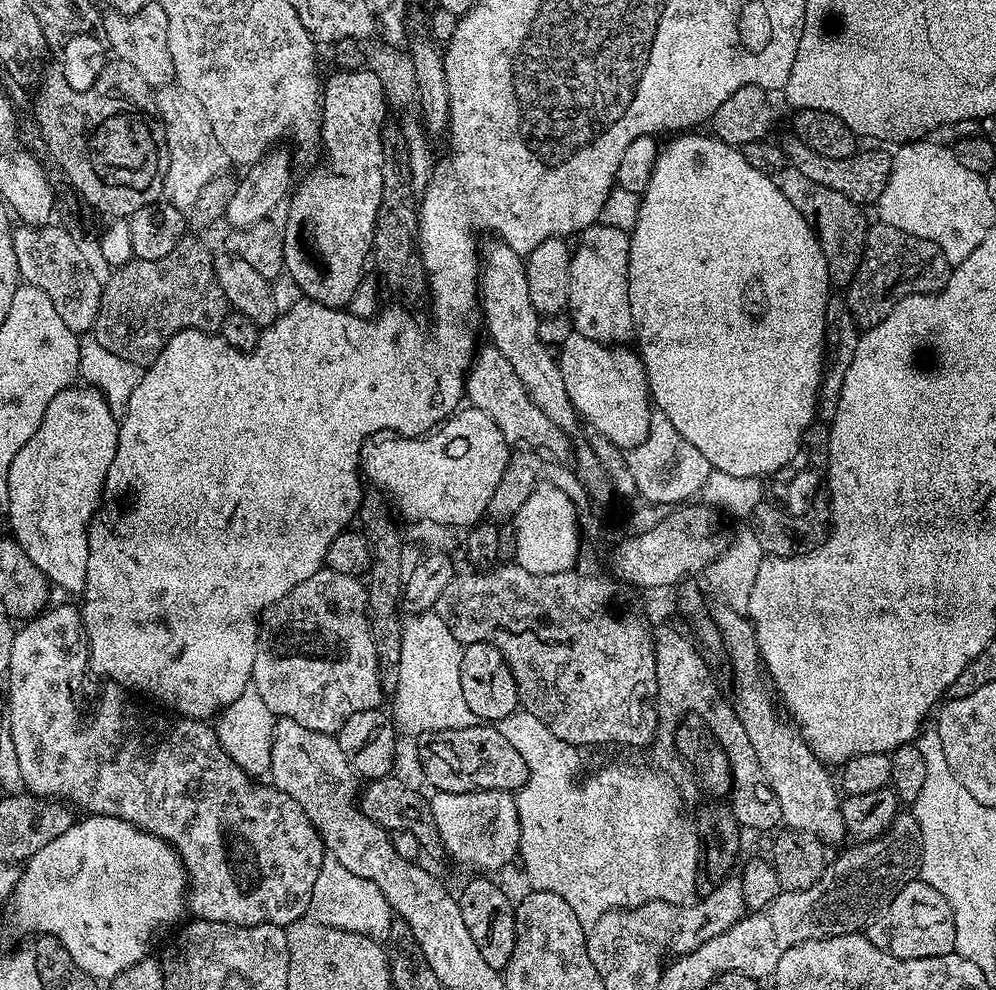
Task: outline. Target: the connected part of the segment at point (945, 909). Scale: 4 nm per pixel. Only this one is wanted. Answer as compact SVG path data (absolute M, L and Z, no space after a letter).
M919 878L898 890L884 913L868 925L866 935L874 942L874 946L903 960L951 956L956 951L954 914L950 902L946 902L946 898L942 898L934 886Z

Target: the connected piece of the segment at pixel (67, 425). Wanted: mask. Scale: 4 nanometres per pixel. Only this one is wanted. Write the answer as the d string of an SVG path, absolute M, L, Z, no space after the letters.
M71 386L64 388L60 393L54 395L53 401L46 408L45 416L42 418L41 425L37 432L14 454L14 462L10 462L10 478L8 479L8 498L6 507L8 507L8 524L12 527L11 535L21 550L42 570L42 574L48 579L49 585L62 588L66 592L83 593L86 586L86 558L88 557L88 525L92 523L97 508L100 507L100 501L104 494L104 479L110 470L110 462L114 462L114 454L118 450L118 434L120 425L118 417L110 410L106 398L96 388L87 386Z

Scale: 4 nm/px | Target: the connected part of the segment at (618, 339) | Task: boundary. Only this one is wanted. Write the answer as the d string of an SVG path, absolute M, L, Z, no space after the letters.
M597 222L584 229L579 240L580 245L575 245L568 271L570 294L566 316L572 319L571 327L600 344L627 345L634 336L628 293L631 235L622 229Z

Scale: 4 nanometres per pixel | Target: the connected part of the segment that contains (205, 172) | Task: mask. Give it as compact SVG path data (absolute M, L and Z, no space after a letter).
M173 82L155 89L154 95L168 139L168 169L164 179L163 199L176 208L187 210L194 206L200 191L211 180L221 176L227 169L224 167L229 167L230 161L218 143L218 138L214 138L214 126L210 126L210 118L206 115L202 102L198 102L190 90Z

